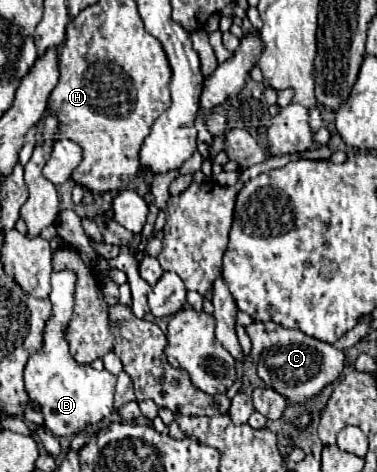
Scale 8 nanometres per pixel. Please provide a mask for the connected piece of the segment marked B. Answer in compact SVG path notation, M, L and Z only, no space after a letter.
M70 270L52 272L52 292L50 302L54 316L46 324L44 334L44 348L42 352L30 356L26 370L24 370L24 382L26 392L30 398L40 404L44 414L44 426L54 436L72 436L80 430L84 430L90 424L96 424L104 418L108 418L114 412L114 388L116 388L116 376L112 376L108 370L94 370L92 366L78 366L68 352L64 330L72 316L74 306L74 274Z

